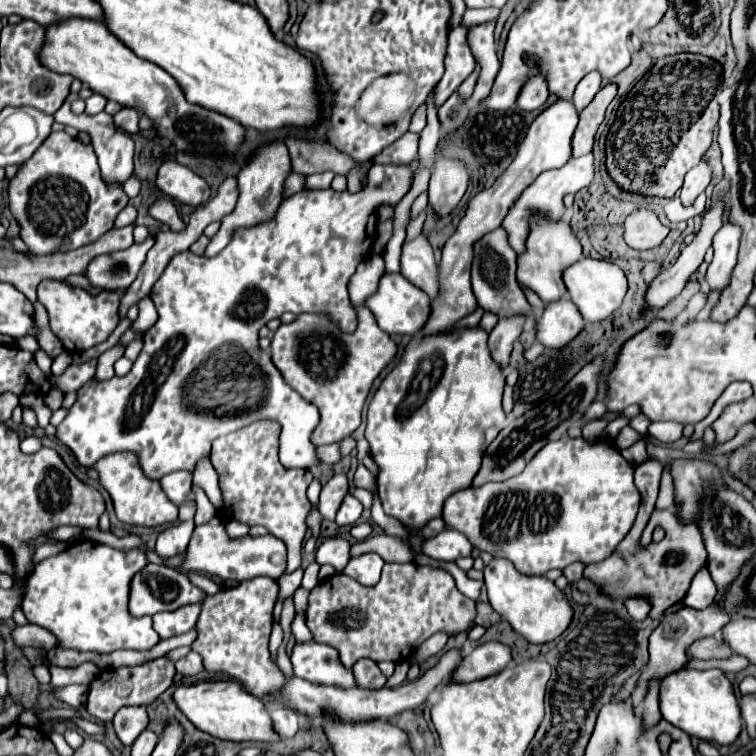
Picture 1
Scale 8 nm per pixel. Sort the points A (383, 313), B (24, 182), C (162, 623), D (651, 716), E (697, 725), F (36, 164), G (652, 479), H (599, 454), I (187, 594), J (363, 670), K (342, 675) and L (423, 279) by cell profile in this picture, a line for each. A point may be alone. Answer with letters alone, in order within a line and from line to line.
A
B F
C
D
E
G
H
I
J
K
L

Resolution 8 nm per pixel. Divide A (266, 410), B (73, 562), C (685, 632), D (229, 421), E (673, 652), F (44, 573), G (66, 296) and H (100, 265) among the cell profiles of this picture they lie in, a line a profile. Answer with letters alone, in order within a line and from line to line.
A D
B F
C E
G
H

